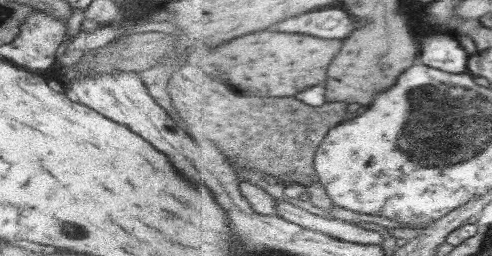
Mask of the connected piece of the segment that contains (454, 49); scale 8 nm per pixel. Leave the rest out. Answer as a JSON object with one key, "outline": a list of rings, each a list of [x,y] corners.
{"outline":[[[426,34],[422,38],[422,62],[451,74],[469,73],[470,54],[455,34]]]}

